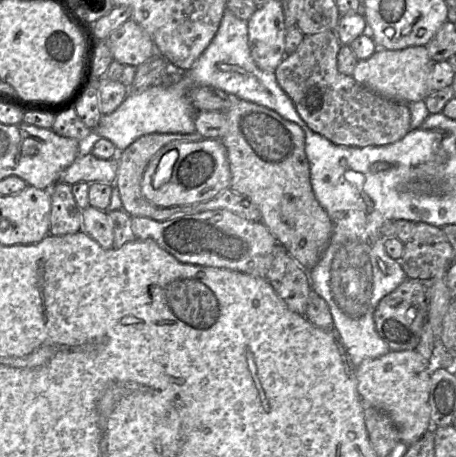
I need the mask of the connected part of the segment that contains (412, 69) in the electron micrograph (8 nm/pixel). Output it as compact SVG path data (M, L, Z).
M411 46L402 50L378 48L368 59L358 60L352 77L359 84L388 100L407 104L424 101L431 93L428 77L433 63L426 46Z

